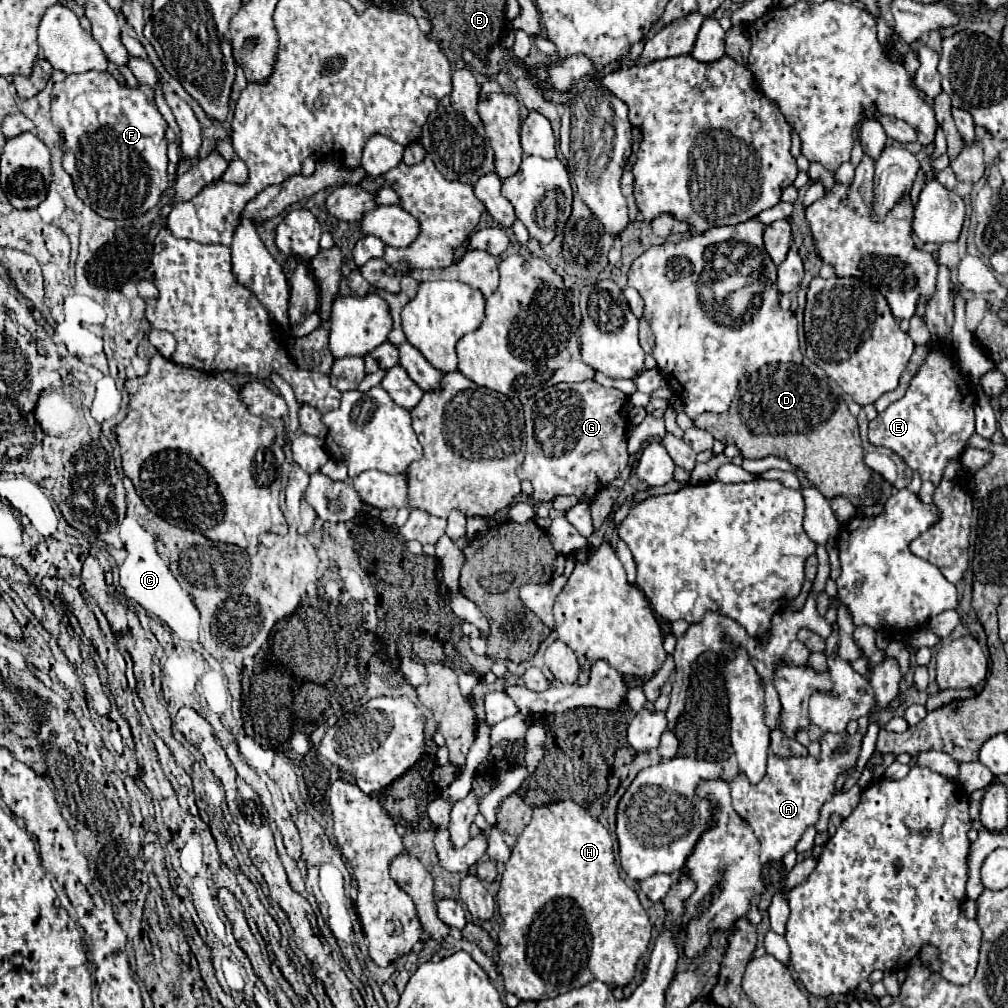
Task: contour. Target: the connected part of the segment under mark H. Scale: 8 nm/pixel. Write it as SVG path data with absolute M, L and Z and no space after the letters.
M571 799L557 801L557 803L547 803L547 805L541 805L541 807L533 809L531 823L517 837L517 843L511 849L511 857L505 863L505 873L501 877L501 887L499 887L499 893L497 893L497 903L499 903L499 915L503 919L501 929L499 929L499 937L497 937L497 953L499 953L497 969L503 975L505 991L517 995L523 1001L551 999L555 995L567 993L573 987L581 987L581 985L585 985L585 983L589 983L593 979L599 979L599 981L607 983L609 987L625 987L627 983L633 981L635 969L637 969L637 961L645 955L649 939L651 939L649 917L647 917L643 905L639 903L637 893L621 879L621 875L619 875L619 871L615 867L613 839L611 839L609 831L595 817L587 815L585 809L581 805L577 805L575 801L571 801Z

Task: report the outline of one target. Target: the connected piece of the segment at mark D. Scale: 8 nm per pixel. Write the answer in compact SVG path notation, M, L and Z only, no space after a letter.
M779 363L739 383L737 397L725 413L703 413L695 427L709 431L721 443L739 447L745 459L779 457L801 469L807 479L827 497L847 497L855 507L885 505L893 485L871 471L863 461L857 419L847 409L847 399L835 383L817 379L803 365Z

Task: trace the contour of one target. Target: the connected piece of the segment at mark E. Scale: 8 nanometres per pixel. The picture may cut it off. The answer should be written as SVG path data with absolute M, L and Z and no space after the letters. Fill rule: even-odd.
M929 347L927 359L911 379L907 393L869 421L869 443L895 451L923 481L939 485L945 465L961 459L967 439L975 433L975 387L961 375L949 347Z

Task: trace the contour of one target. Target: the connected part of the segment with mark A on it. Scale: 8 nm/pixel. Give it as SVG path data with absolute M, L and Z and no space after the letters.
M863 715L857 719L859 729L855 735L829 733L829 731L823 733L819 757L793 755L787 759L779 759L769 751L767 773L757 785L749 783L743 773L731 779L733 809L753 827L761 845L759 853L763 863L783 859L783 855L789 853L795 847L795 843L801 839L805 829L819 821L821 807L835 795L835 781L839 773L851 769L859 759L861 741L867 731L869 717L871 715Z

